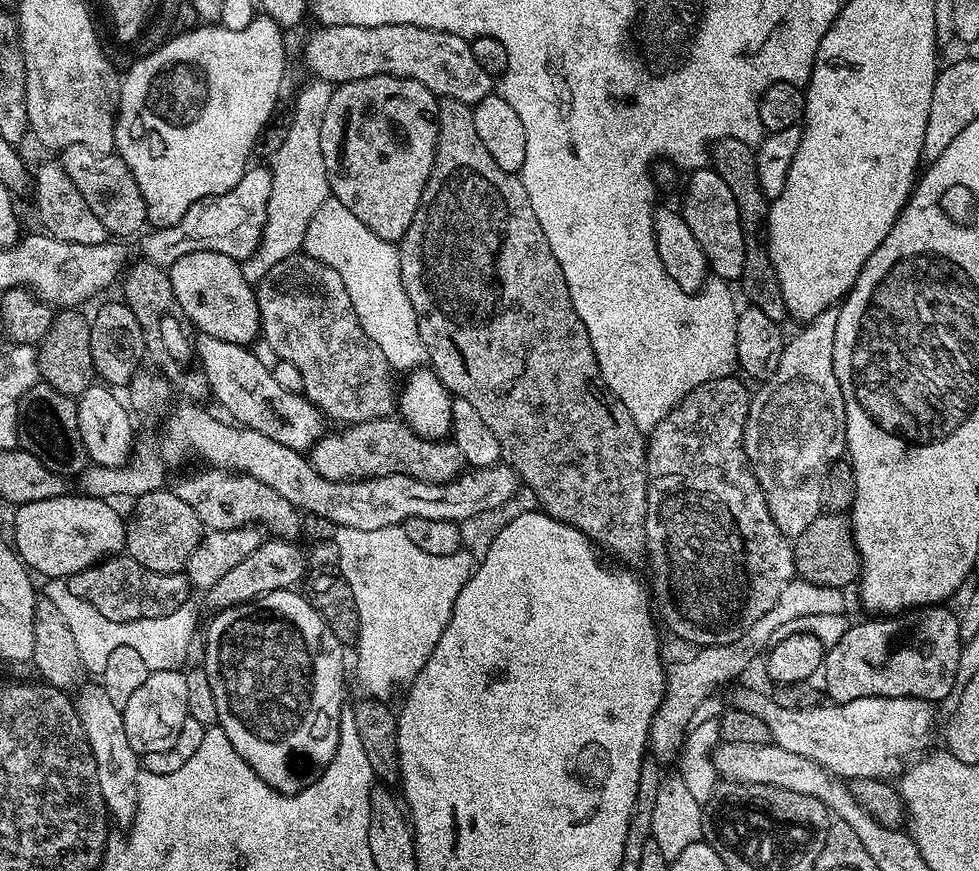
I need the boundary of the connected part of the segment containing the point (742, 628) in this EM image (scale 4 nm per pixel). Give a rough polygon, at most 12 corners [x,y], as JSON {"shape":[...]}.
{"shape":[[750,388],[646,440],[647,563],[680,640],[741,640],[796,576],[744,449]]}

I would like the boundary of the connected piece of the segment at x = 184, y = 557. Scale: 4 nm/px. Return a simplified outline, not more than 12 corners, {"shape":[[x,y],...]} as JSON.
{"shape":[[161,486],[135,497],[124,547],[146,570],[184,572],[198,514]]}

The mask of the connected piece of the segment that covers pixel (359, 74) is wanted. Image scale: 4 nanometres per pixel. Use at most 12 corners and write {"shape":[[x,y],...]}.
{"shape":[[327,26],[304,48],[333,86],[422,82],[475,106],[493,95],[469,41],[443,27]]}

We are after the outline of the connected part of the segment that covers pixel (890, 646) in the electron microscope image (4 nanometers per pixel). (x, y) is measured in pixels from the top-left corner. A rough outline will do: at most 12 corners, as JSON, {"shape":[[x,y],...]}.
{"shape":[[957,613],[853,623],[822,688],[942,702],[962,666]]}

